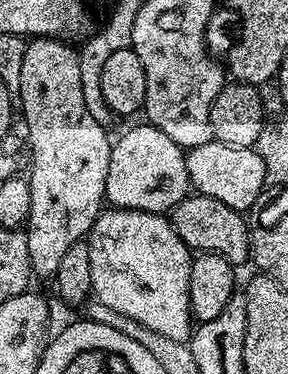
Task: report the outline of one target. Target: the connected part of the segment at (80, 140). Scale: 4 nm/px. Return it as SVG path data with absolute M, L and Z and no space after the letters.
M33 38L25 45L24 55L21 64L21 88L20 98L18 101L18 110L24 113L24 122L28 125L28 134L26 133L26 146L30 151L30 161L26 166L26 179L30 190L30 210L27 218L26 229L26 248L30 248L30 264L32 265L32 273L38 279L48 278L55 279L58 272L59 262L66 257L66 248L70 248L74 244L85 241L88 233L92 230L94 220L99 216L101 210L105 209L106 199L106 172L110 168L110 152L112 151L113 139L108 138L106 126L94 120L90 114L89 108L86 106L86 100L83 99L82 73L79 72L80 55L75 49L73 51L68 47L67 41L58 38Z

